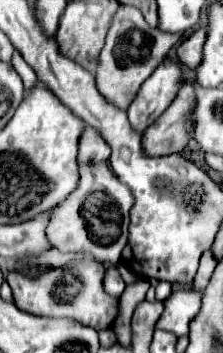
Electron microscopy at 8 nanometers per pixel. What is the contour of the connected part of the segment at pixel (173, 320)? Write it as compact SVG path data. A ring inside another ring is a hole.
M188 287L176 289L166 299L166 309L154 327L162 331L170 331L176 337L186 335L194 313L198 313L200 309L200 299L202 299L202 293L194 293Z

